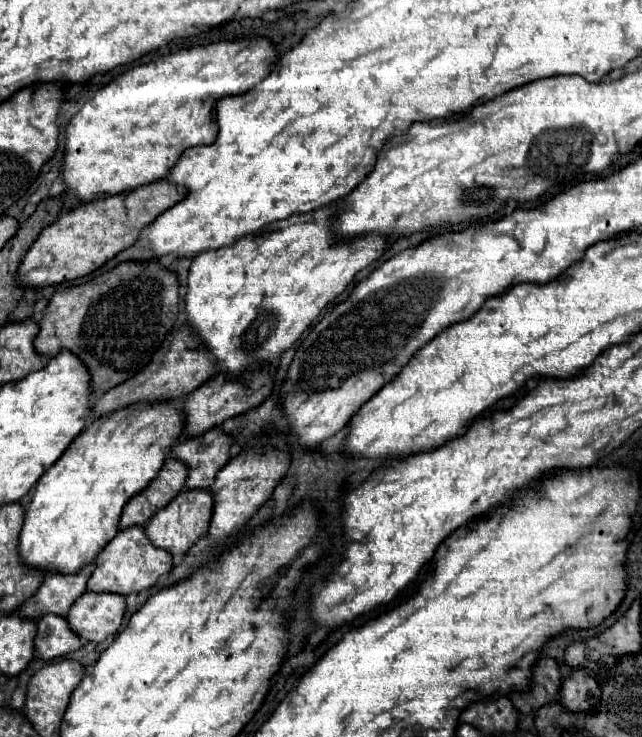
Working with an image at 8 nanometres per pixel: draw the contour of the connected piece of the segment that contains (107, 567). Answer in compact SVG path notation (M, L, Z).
M135 526L129 530L121 530L107 546L105 550L99 552L95 560L95 570L87 582L89 592L113 592L121 596L129 596L133 592L141 592L145 588L151 588L161 574L167 574L173 568L171 564L171 554L155 548L143 528Z

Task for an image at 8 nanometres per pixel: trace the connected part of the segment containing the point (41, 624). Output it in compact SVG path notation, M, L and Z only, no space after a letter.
M45 614L37 622L35 650L43 660L55 660L81 648L79 638L71 632L67 620L57 614Z

